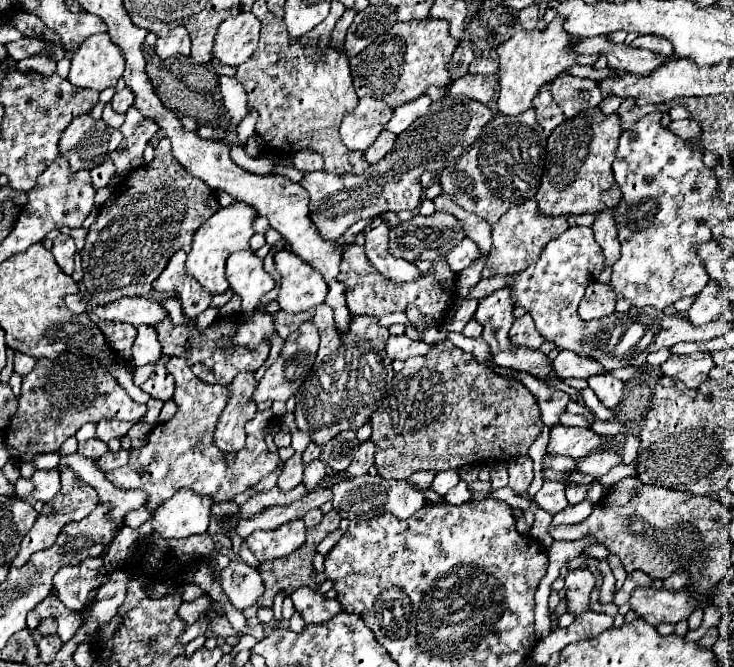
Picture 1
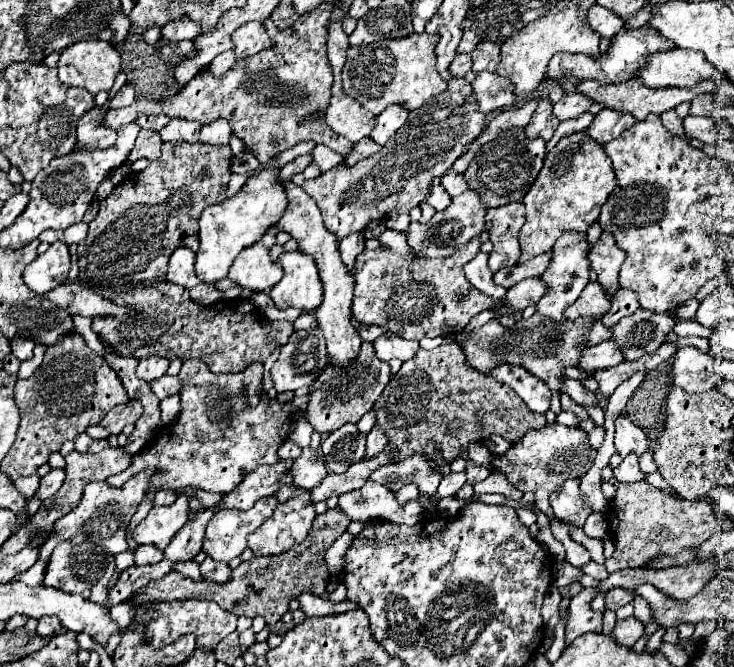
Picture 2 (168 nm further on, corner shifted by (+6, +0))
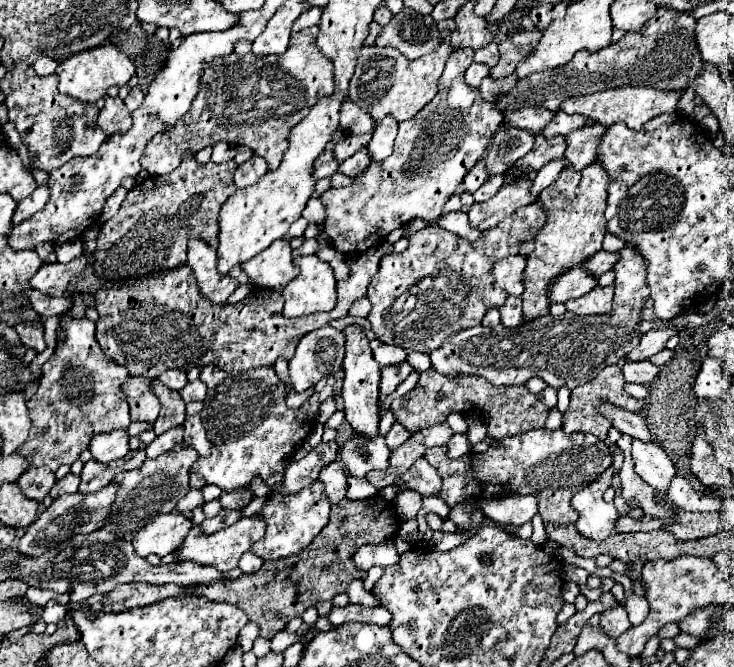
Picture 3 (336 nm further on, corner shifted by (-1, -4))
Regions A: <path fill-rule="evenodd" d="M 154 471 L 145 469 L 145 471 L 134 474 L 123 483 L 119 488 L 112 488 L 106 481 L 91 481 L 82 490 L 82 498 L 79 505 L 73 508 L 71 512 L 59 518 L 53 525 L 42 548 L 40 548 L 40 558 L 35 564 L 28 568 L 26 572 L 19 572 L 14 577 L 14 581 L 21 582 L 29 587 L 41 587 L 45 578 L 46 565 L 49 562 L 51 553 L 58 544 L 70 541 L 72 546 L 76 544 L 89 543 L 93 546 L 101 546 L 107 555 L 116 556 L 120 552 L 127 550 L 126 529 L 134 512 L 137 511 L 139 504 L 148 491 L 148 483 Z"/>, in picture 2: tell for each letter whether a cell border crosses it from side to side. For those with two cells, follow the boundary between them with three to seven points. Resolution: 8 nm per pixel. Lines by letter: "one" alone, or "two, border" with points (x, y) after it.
A: one

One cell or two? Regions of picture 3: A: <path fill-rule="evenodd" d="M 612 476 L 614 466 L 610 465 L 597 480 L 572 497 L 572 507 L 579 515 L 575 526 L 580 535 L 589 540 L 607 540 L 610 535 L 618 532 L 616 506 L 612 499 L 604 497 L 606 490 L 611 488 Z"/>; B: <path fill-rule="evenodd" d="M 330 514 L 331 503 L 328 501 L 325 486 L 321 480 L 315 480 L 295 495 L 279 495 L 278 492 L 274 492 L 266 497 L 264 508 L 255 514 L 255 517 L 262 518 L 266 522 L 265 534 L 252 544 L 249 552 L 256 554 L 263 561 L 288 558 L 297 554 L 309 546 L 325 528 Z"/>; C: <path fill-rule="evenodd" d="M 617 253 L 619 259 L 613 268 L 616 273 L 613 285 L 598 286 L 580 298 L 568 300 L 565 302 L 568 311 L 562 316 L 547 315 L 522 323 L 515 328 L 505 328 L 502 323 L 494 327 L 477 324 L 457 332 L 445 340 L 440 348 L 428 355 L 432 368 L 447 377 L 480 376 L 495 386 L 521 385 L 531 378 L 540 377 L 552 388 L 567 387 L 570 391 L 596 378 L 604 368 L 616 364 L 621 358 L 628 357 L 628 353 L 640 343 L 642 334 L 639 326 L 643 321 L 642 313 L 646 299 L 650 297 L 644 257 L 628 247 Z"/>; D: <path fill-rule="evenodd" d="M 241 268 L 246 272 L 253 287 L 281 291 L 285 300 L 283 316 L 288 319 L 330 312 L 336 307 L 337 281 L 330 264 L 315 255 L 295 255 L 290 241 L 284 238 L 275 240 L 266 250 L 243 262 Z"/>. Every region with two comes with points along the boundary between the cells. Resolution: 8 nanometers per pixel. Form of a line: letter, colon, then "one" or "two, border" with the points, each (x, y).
A: one
B: one
C: two, border (613, 284), (612, 306), (608, 313), (589, 315), (567, 311)
D: two, border (295, 255), (292, 260), (298, 272), (281, 291)

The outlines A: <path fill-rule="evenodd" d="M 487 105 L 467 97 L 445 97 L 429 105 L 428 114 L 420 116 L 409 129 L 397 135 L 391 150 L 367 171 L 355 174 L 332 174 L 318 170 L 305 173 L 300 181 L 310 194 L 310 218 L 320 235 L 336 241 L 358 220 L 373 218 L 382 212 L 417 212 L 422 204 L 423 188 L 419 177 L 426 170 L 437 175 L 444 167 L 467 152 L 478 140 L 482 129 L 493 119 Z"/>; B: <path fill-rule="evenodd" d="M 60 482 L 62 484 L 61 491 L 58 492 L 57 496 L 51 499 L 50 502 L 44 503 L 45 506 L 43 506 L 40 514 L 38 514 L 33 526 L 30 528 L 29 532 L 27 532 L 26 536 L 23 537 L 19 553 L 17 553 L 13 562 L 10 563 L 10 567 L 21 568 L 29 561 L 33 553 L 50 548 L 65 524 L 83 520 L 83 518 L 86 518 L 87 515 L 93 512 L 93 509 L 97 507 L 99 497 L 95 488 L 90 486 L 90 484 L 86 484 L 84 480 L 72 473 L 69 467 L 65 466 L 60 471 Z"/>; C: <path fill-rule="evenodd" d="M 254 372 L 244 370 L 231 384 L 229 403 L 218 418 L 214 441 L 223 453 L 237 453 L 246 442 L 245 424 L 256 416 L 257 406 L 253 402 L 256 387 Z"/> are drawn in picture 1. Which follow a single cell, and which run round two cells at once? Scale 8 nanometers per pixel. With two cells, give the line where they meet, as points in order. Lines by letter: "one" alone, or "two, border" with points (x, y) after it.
A: one
B: one
C: one

